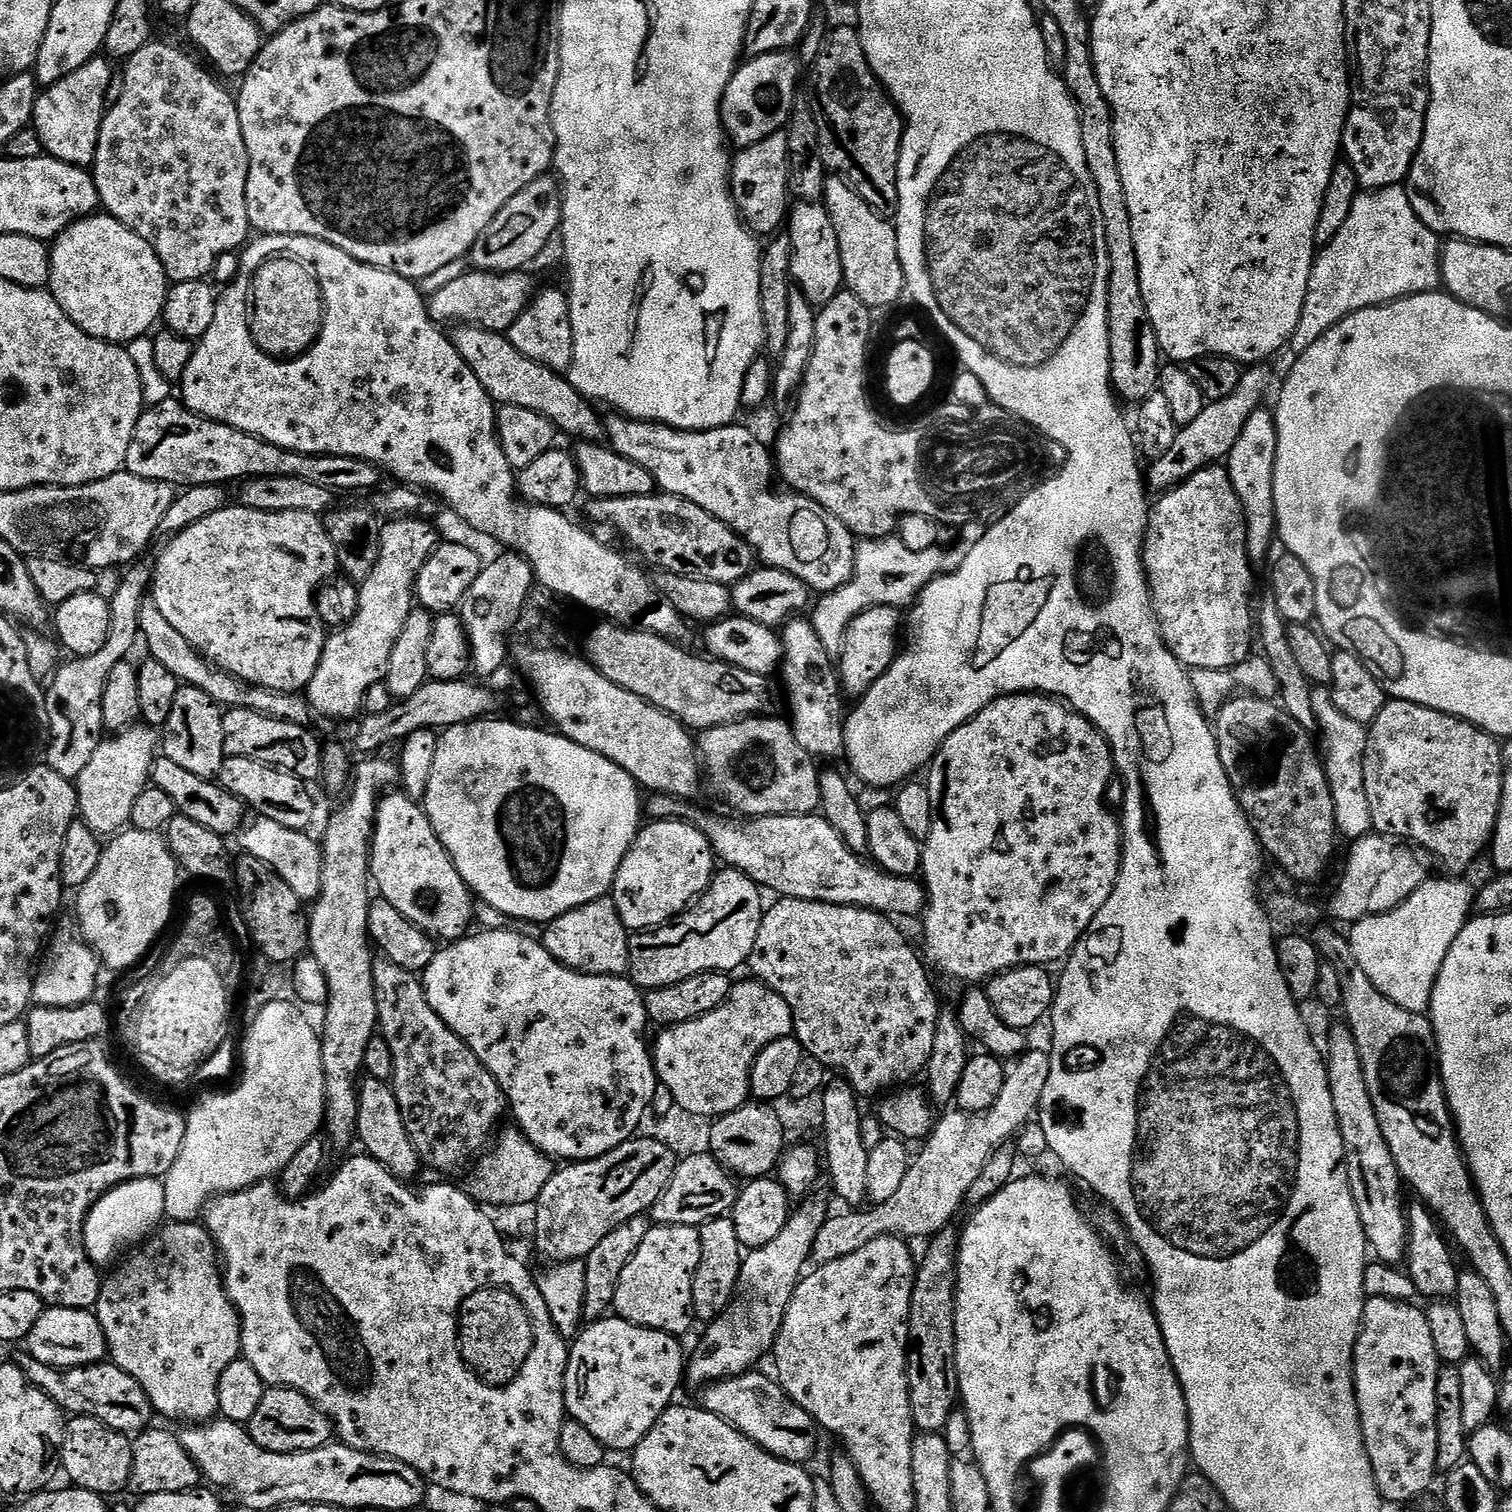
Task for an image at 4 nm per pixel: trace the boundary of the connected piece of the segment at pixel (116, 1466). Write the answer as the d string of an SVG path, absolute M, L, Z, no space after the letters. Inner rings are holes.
M72 1416L64 1425L64 1441L60 1447L60 1467L75 1487L97 1492L112 1498L115 1492L124 1492L130 1482L130 1470L134 1466L132 1440L118 1430L110 1430L102 1422L89 1416Z

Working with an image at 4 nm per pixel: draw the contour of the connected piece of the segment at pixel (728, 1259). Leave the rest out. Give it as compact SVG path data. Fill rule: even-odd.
M731 1215L719 1216L714 1218L710 1222L699 1225L700 1229L700 1261L698 1262L698 1270L694 1274L694 1294L692 1295L692 1311L697 1321L704 1320L703 1322L711 1322L718 1319L719 1316L724 1315L725 1312L729 1311L733 1307L734 1301L732 1299L737 1298L738 1289L740 1288L740 1271L744 1265L744 1257L746 1255L745 1249L741 1248L738 1242L738 1234L734 1230L734 1222L732 1221Z

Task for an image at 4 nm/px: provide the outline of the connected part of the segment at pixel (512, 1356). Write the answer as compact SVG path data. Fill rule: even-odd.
M483 1288L462 1302L458 1338L468 1369L485 1384L503 1388L519 1374L526 1358L530 1358L536 1329L526 1306L513 1292L507 1288Z

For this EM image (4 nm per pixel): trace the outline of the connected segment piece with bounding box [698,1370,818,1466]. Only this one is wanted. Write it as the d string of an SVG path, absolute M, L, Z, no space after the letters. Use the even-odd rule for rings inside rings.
M753 1370L743 1372L741 1376L731 1376L728 1380L717 1380L703 1389L704 1397L698 1400L699 1407L737 1428L771 1456L791 1464L807 1465L807 1460L816 1452L818 1422L784 1393L779 1382L769 1376Z

